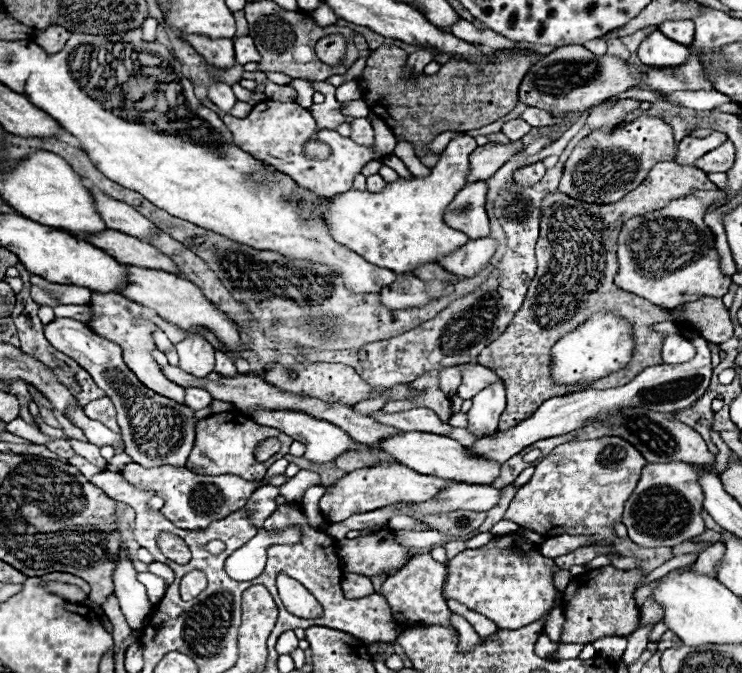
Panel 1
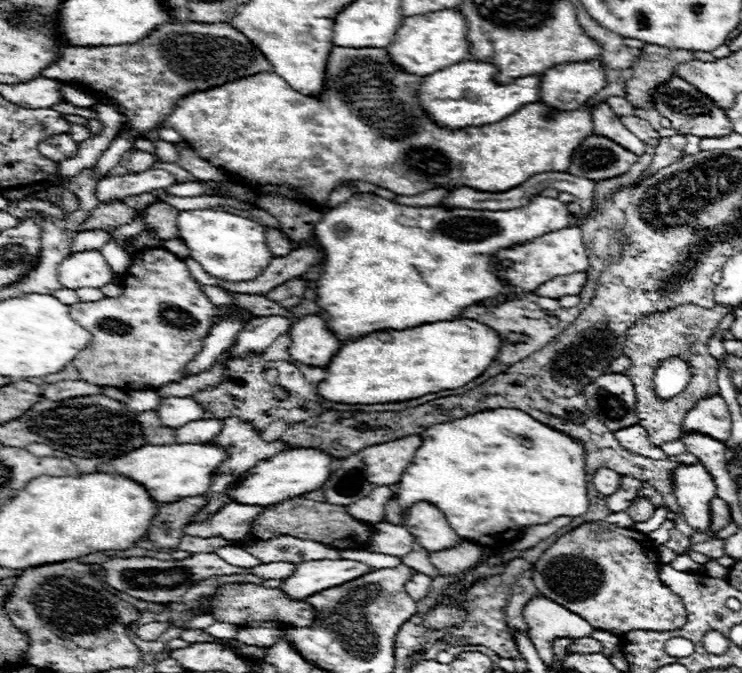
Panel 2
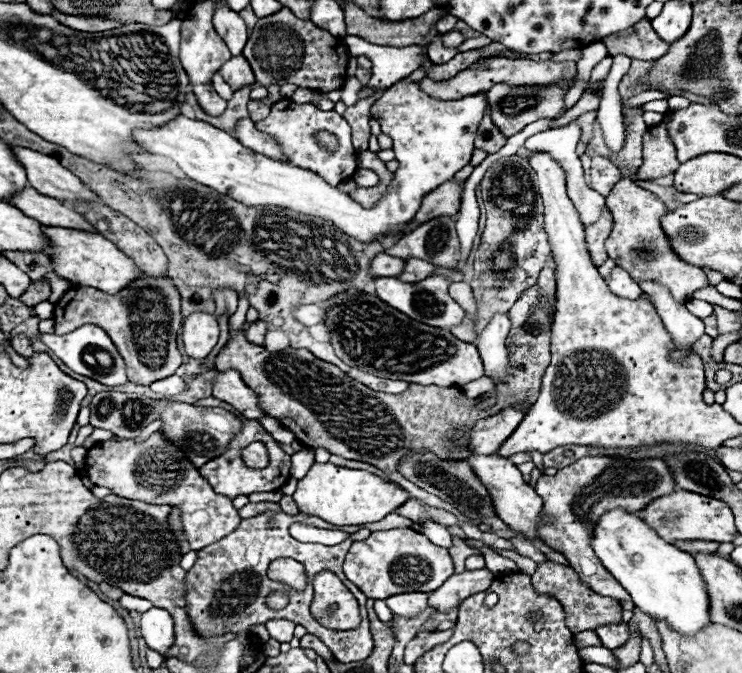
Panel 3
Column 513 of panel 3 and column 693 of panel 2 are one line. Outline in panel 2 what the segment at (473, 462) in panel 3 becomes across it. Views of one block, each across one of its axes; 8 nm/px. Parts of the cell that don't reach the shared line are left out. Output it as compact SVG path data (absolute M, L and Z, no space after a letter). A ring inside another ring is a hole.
M700 462L682 464L672 470L674 496L684 520L698 532L710 528L710 500L716 496L716 484Z

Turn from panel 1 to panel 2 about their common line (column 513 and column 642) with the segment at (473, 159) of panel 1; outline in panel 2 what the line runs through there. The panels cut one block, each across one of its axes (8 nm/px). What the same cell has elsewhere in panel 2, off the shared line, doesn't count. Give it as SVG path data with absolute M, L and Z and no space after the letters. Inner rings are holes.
M598 102L594 112L592 112L592 122L594 122L594 128L592 128L592 134L596 136L604 136L616 144L620 144L622 148L628 148L630 152L636 152L636 156L642 156L644 154L644 142L634 136L620 120L618 116L612 112L612 108L604 102Z

